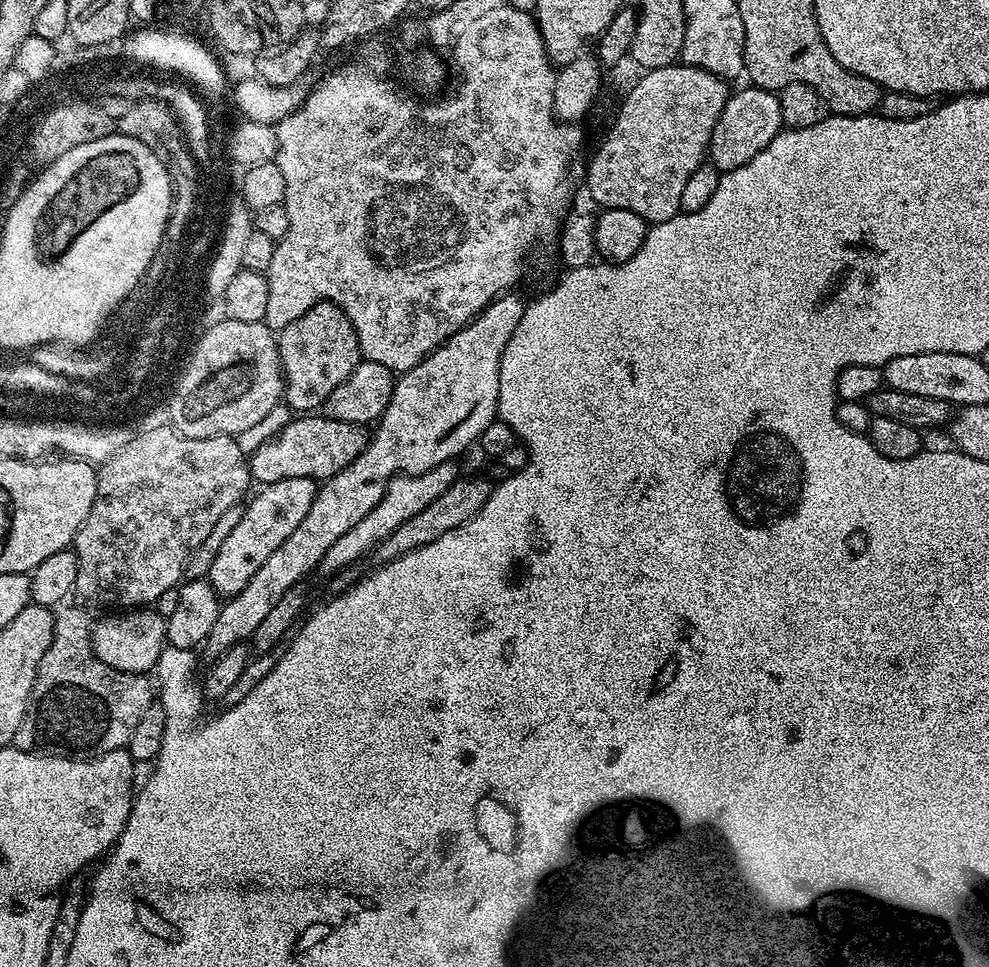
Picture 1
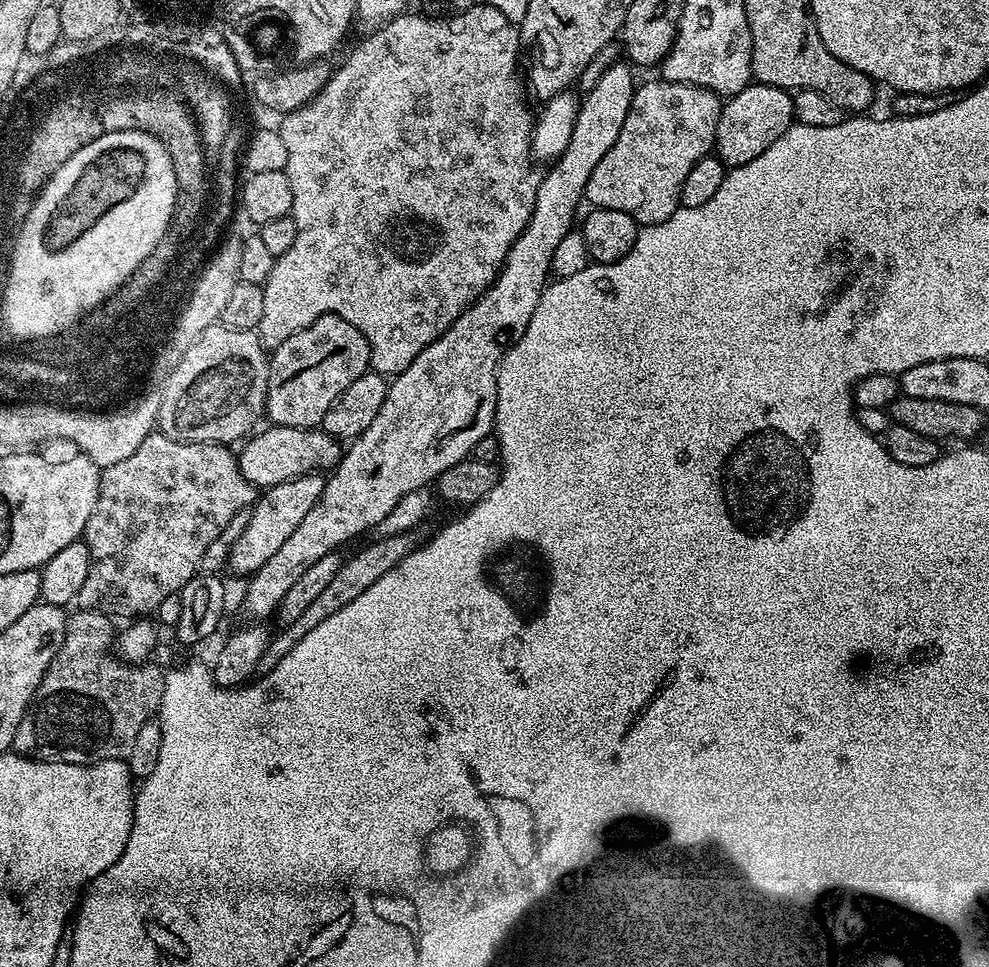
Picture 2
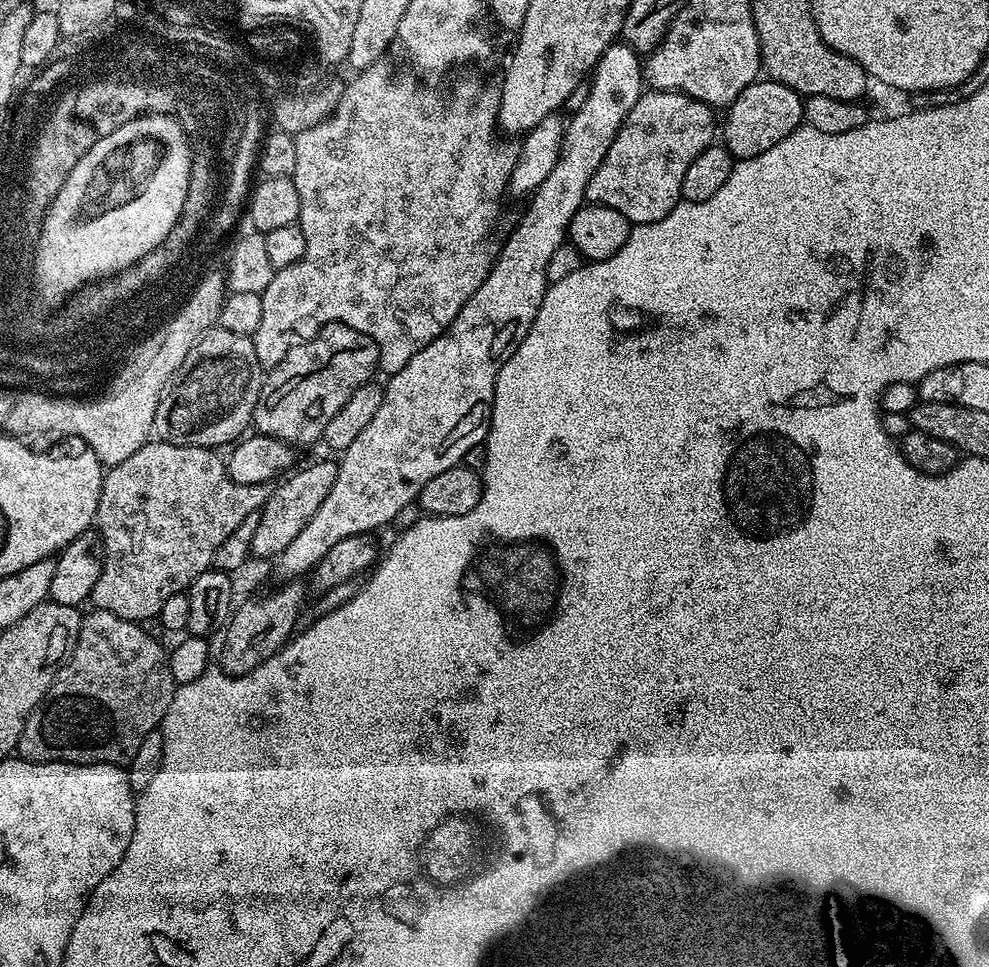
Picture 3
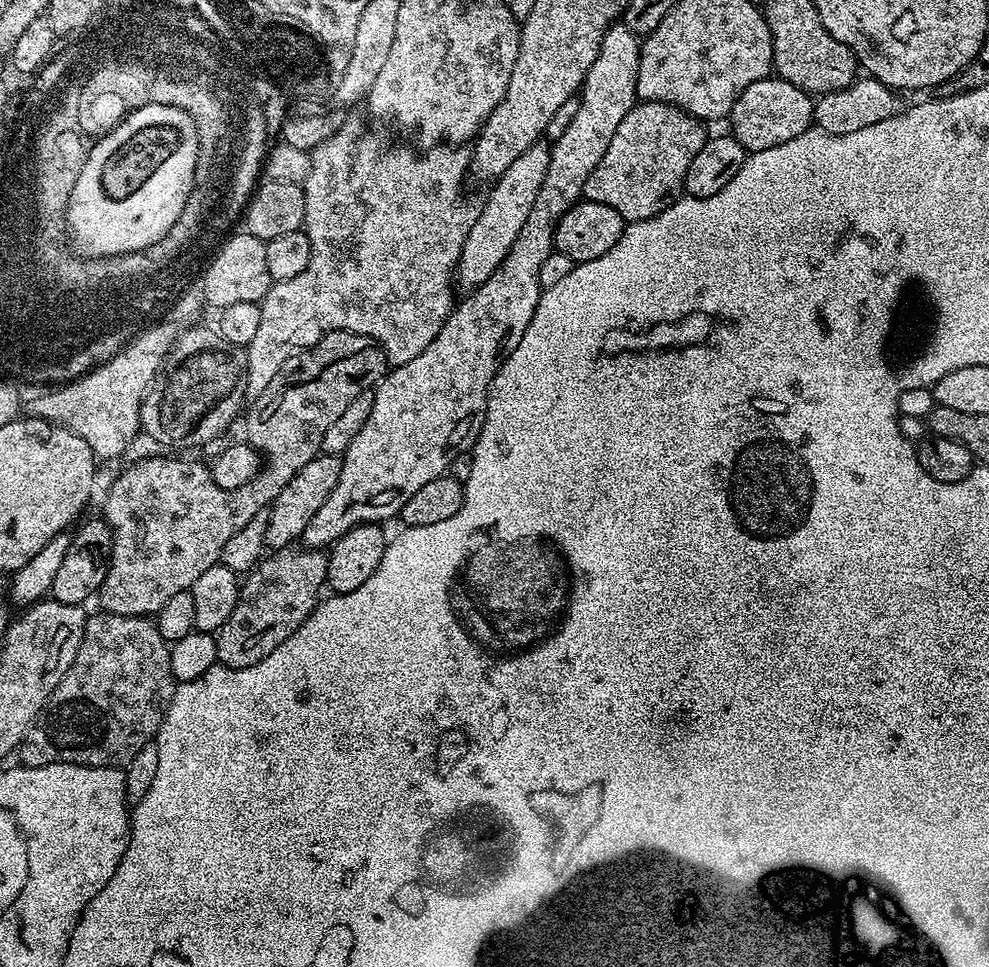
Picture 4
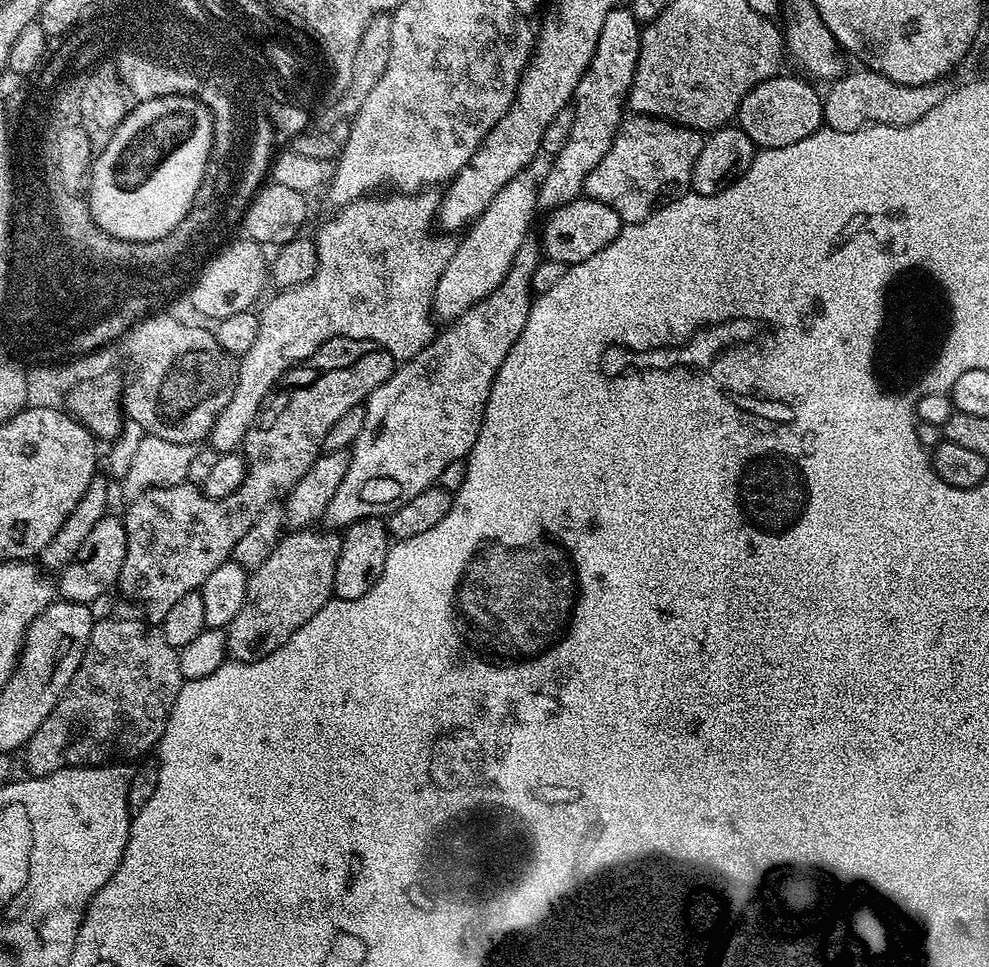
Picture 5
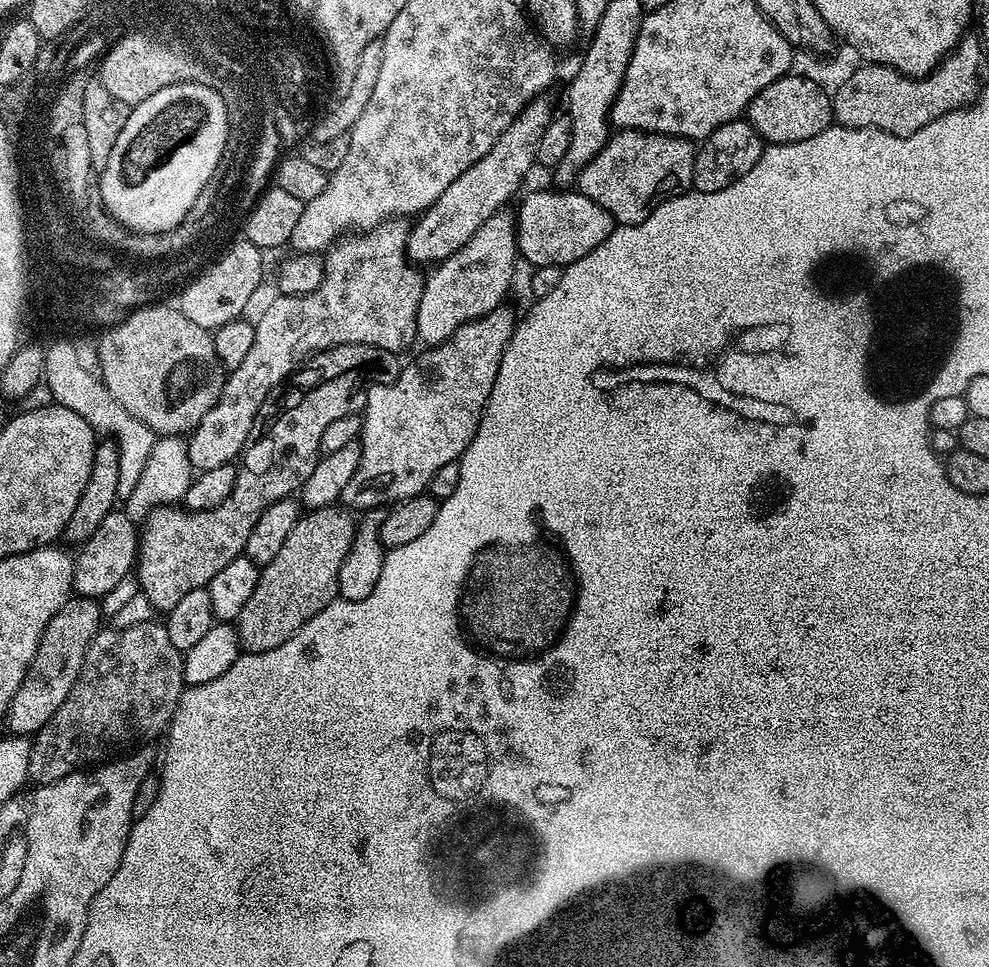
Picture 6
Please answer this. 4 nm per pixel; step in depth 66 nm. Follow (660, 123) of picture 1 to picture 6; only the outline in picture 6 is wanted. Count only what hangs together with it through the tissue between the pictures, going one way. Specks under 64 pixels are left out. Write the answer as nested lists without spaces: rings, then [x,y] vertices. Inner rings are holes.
[[[620,130],[580,172],[578,190],[598,202],[612,215],[617,225],[637,224],[662,202],[683,196],[692,188],[697,145],[682,136],[664,136],[660,132]]]

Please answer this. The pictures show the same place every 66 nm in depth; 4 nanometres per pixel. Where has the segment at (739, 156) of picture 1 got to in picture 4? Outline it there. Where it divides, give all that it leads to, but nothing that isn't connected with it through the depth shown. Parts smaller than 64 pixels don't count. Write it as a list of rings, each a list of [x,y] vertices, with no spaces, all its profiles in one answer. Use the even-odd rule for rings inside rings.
[[[779,78],[759,80],[746,90],[734,102],[730,117],[730,134],[742,145],[745,153],[751,154],[758,150],[770,150],[770,146],[782,146],[782,142],[790,142],[790,138],[798,138],[806,129],[813,127],[811,95],[798,86]]]

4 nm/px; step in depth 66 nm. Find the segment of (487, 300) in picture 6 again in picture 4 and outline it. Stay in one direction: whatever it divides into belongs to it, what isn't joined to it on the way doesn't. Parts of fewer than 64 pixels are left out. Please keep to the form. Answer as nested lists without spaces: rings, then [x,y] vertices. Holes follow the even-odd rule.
[[[538,142],[517,158],[491,185],[484,205],[479,205],[474,226],[466,234],[466,242],[460,251],[460,260],[456,264],[454,280],[464,290],[471,290],[486,282],[498,266],[502,266],[502,258],[510,254],[510,246],[514,246],[514,238],[518,238],[518,230],[526,222],[526,217],[534,207],[534,198],[538,198],[538,189],[546,178],[546,170],[550,170],[551,147],[547,143]]]

